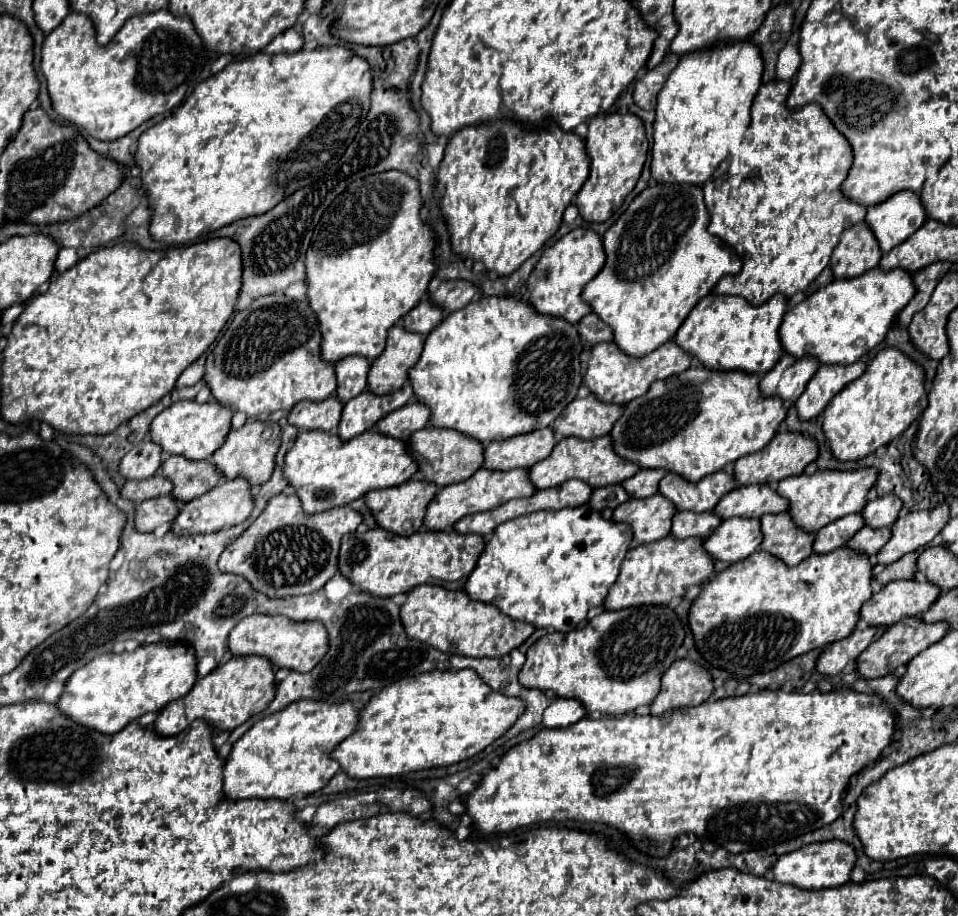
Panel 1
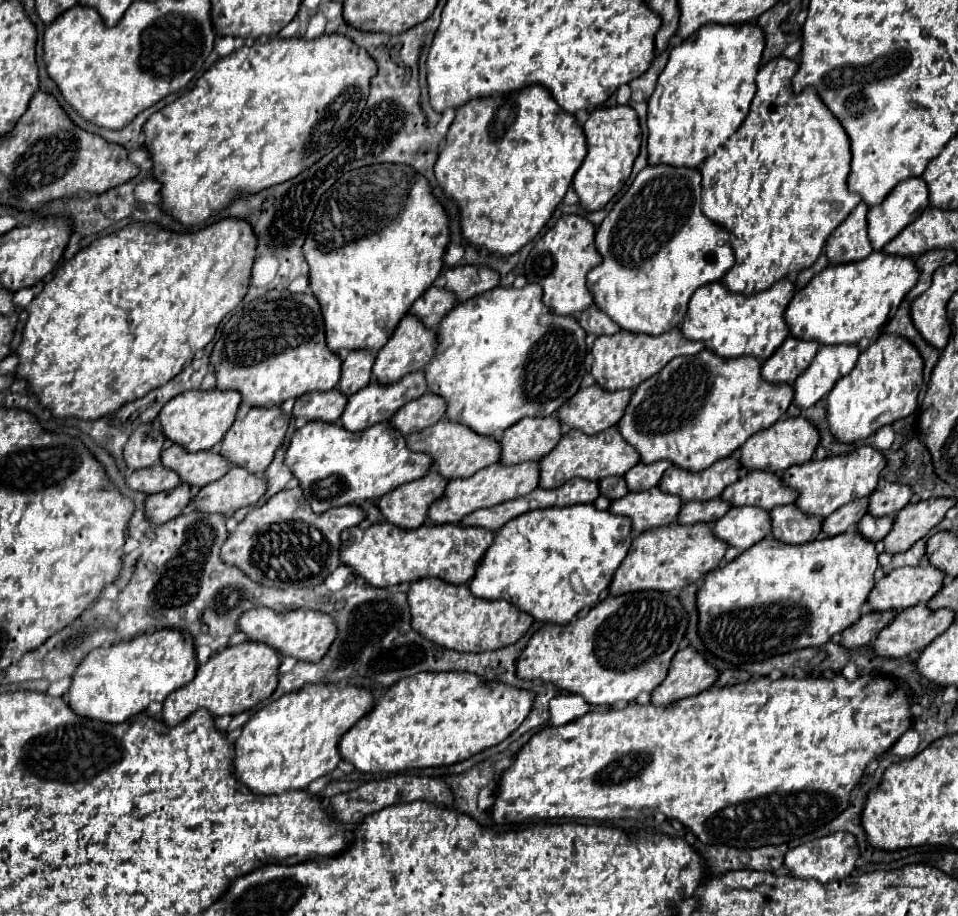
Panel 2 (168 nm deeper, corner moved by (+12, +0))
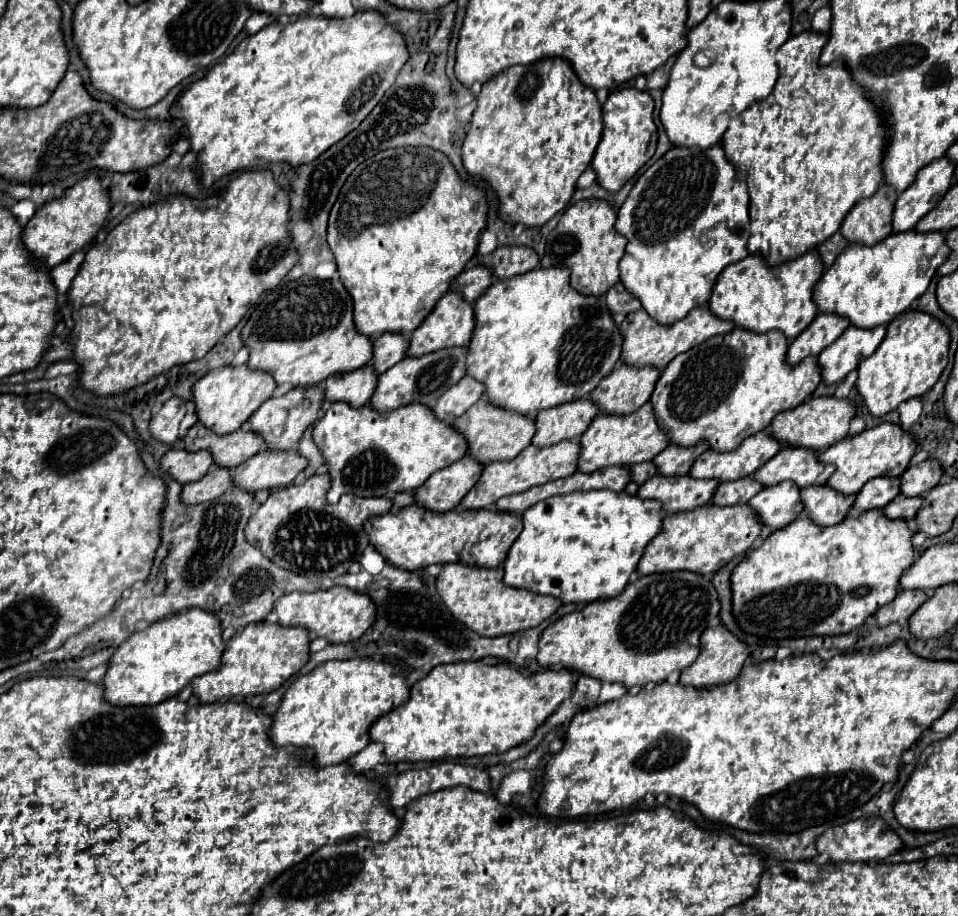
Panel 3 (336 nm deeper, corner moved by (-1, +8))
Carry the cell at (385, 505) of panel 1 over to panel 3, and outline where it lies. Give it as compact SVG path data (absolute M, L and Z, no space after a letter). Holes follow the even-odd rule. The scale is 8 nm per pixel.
M465 455L457 463L433 473L417 489L417 503L435 513L455 509L469 489L479 481L483 467L485 465L475 457Z

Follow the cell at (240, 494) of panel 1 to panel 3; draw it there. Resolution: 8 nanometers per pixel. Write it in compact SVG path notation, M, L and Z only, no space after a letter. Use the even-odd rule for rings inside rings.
M263 449L235 469L233 483L235 487L243 487L247 491L285 487L293 483L307 463L309 461L297 451Z

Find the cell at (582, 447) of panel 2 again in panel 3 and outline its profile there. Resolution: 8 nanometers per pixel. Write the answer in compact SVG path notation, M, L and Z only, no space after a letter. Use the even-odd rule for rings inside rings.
M645 403L641 409L637 409L631 415L599 413L581 437L579 471L593 473L597 469L611 467L611 465L635 465L643 461L653 461L653 457L661 453L667 445L669 445L669 437L657 425L651 403ZM607 457L611 457L611 461L607 461Z

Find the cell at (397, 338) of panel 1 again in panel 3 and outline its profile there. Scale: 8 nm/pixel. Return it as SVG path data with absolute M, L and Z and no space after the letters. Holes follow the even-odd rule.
M449 291L433 309L433 313L411 333L411 345L407 355L409 357L421 357L445 347L455 347L455 345L469 345L471 333L475 329L475 313L473 313L473 303L467 303L461 293Z

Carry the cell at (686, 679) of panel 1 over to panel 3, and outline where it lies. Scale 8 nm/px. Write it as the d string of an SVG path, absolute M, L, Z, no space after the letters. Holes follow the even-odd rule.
M723 625L709 627L701 637L701 653L697 661L681 673L681 681L683 685L691 685L691 687L709 687L715 683L733 681L749 657L751 657L749 647L739 637L735 637L727 627Z

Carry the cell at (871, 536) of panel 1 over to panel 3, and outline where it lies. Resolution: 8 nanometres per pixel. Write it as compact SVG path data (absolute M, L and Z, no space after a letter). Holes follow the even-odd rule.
M897 495L883 511L889 519L913 519L923 505L923 497L907 497L907 495Z

